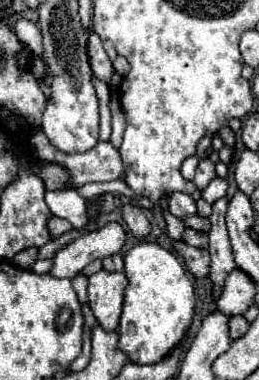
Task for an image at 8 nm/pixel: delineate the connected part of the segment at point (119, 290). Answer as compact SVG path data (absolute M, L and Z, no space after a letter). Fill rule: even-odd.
M97 271L87 281L89 281L87 285L89 307L97 317L97 323L105 331L115 331L121 317L123 291L127 287L127 277L123 273Z

